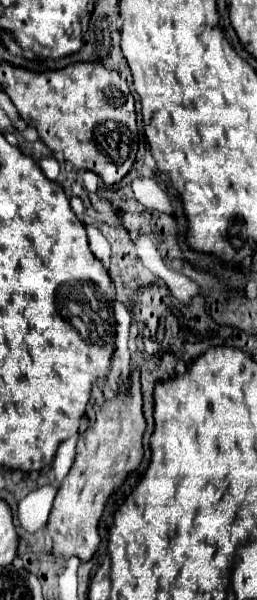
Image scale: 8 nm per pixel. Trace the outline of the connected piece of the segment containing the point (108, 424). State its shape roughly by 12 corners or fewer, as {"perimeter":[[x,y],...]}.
{"perimeter":[[140,371],[78,439],[48,519],[52,551],[92,559],[104,501],[140,465]]}

